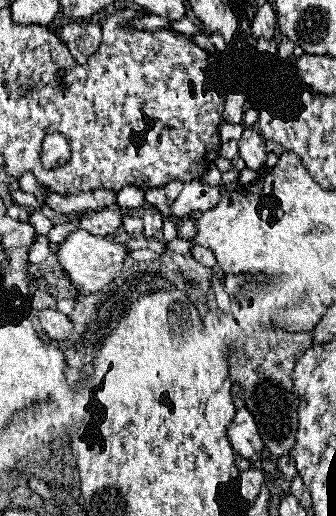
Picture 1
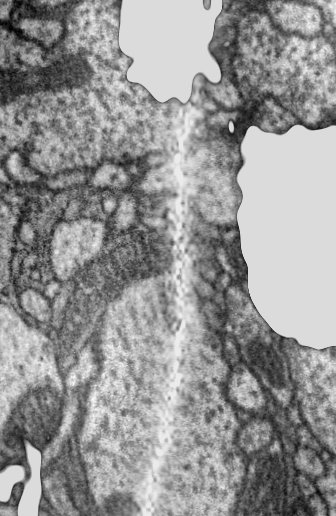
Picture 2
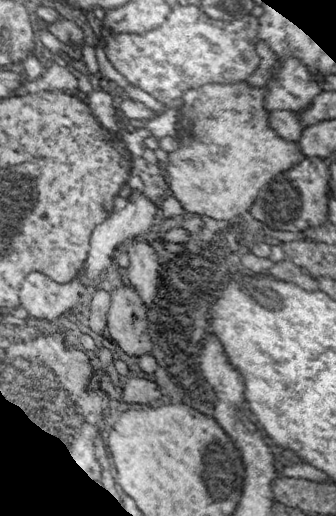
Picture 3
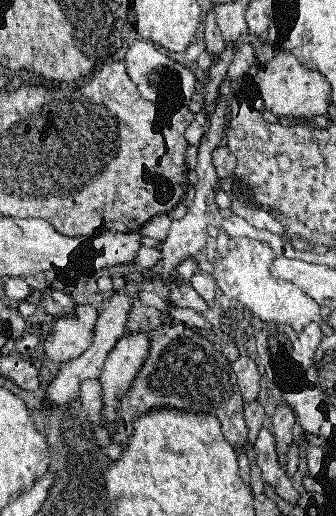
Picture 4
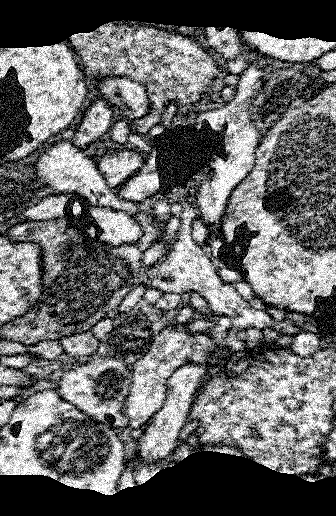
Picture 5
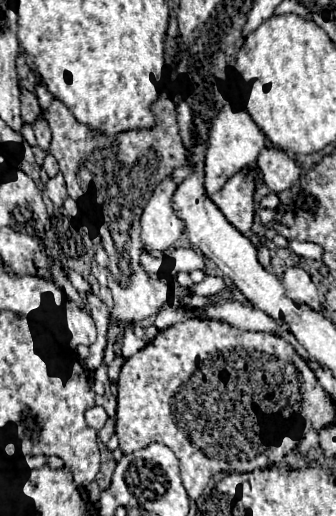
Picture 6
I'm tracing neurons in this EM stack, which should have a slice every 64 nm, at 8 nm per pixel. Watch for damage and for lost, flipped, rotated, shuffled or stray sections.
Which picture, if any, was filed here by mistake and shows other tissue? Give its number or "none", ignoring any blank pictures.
none

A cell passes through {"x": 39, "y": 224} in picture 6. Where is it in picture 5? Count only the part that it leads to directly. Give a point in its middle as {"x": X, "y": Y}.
{"x": 98, "y": 391}

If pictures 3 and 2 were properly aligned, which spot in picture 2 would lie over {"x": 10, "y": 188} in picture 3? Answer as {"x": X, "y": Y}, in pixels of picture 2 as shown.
{"x": 73, "y": 63}

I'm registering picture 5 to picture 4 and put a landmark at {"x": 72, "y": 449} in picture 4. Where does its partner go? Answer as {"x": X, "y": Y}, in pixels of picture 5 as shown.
{"x": 14, "y": 191}

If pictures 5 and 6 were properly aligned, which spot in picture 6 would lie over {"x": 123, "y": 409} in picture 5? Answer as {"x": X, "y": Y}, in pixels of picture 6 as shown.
{"x": 6, "y": 234}

